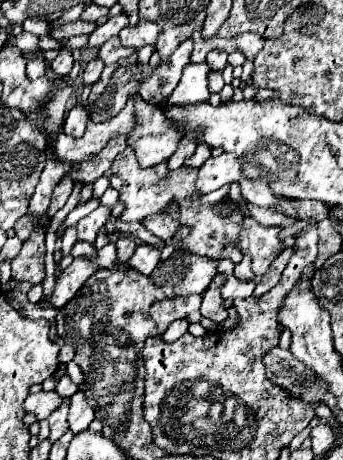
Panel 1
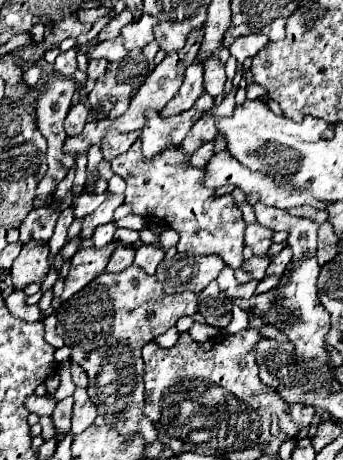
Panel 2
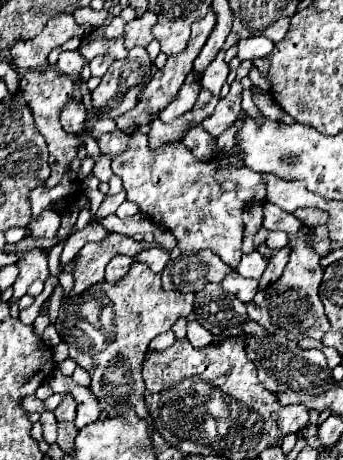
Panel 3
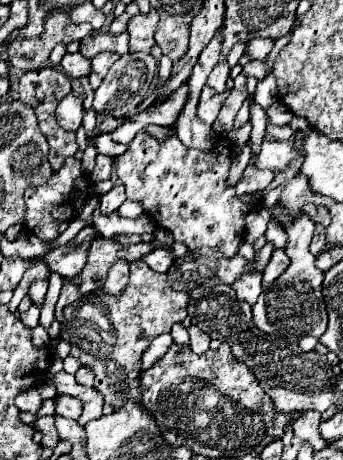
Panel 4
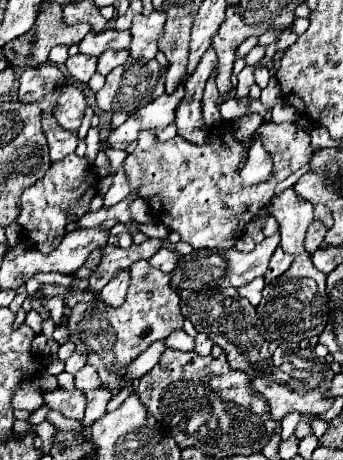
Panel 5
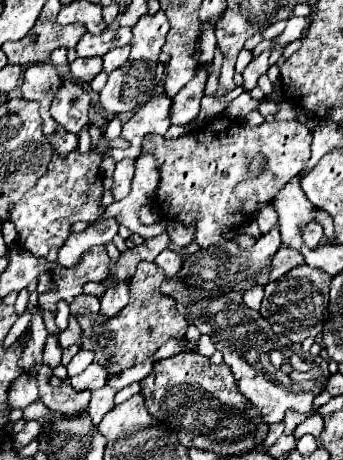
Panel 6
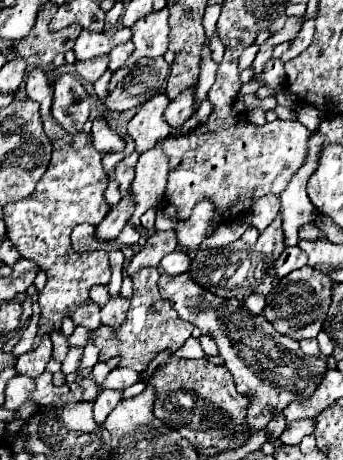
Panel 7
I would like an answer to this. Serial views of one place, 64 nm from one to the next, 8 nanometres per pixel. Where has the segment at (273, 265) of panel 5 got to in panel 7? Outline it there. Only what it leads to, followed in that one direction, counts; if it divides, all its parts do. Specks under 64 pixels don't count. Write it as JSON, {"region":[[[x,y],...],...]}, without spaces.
{"region":[[[294,246],[294,248],[286,248],[286,250],[282,252],[282,256],[278,258],[276,266],[274,266],[278,278],[284,278],[284,276],[288,276],[292,270],[298,270],[298,268],[306,266],[306,260],[308,260],[306,252],[300,250],[298,246]]]}

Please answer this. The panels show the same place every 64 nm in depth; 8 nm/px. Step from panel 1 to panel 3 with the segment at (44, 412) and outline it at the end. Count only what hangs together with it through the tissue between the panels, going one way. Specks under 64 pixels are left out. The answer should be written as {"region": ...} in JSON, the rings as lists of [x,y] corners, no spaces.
{"region":[[[26,396],[26,398],[22,400],[22,408],[24,408],[26,412],[38,412],[38,414],[42,414],[42,412],[44,412],[44,402],[38,400],[36,396]]]}

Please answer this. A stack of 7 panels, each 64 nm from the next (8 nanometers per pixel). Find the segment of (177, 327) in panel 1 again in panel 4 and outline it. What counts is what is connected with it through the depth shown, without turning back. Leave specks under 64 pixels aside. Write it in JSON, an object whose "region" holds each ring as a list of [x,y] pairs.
{"region":[[[160,334],[156,340],[150,342],[146,354],[142,354],[142,360],[140,360],[140,372],[148,370],[150,364],[156,364],[156,360],[160,360],[160,356],[166,354],[166,350],[170,348],[172,344],[172,338],[170,334]]]}

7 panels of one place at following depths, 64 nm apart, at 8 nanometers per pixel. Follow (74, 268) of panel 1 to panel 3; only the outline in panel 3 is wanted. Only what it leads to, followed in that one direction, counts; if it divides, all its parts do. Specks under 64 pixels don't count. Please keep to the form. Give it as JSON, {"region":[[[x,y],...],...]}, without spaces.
{"region":[[[108,234],[100,242],[86,244],[76,256],[76,270],[72,272],[72,276],[74,276],[72,294],[80,294],[88,286],[104,280],[104,268],[116,254],[134,258],[140,250],[144,250],[142,242],[136,242],[122,234]]]}

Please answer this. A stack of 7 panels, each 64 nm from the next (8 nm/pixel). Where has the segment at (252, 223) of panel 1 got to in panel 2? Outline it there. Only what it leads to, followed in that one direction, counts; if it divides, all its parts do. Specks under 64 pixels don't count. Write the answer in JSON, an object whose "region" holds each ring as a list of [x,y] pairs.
{"region":[[[250,224],[246,226],[246,246],[252,248],[256,256],[266,256],[270,244],[272,244],[272,230],[260,226],[260,224]]]}

